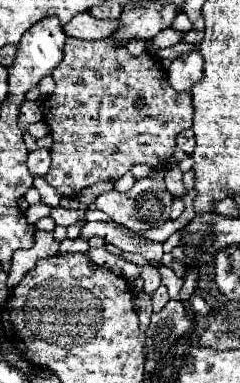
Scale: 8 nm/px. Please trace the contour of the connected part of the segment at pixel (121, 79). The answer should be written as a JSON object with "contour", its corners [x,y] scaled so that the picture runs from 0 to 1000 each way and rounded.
{"contour":[[[279,97],[263,159],[221,180],[229,243],[179,269],[179,311],[213,337],[213,441],[188,473],[238,493],[254,514],[313,514],[338,493],[413,478],[479,473],[554,431],[596,426],[663,441],[729,394],[729,363],[754,342],[804,326],[804,274],[779,243],[729,243],[688,206],[688,180],[629,138],[546,149],[521,123],[479,123],[463,102],[338,107]]]}

